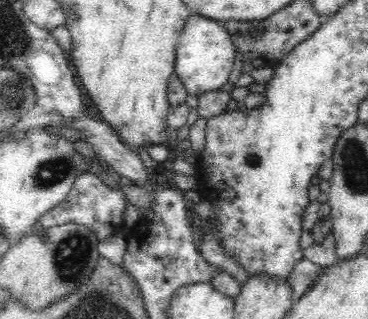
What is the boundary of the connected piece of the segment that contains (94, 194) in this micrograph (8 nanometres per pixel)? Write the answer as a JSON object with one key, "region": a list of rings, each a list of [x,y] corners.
{"region":[[[83,172],[75,180],[72,190],[65,196],[65,199],[59,201],[53,209],[49,209],[37,219],[37,228],[45,229],[65,223],[77,223],[89,226],[99,240],[105,239],[122,230],[125,201],[125,195],[119,189],[105,185],[102,179],[94,173]]]}

